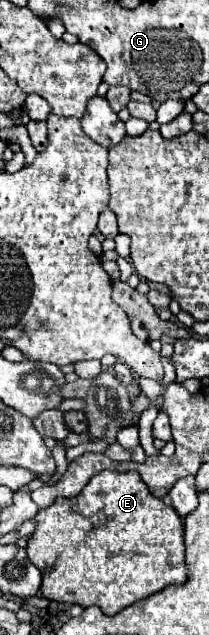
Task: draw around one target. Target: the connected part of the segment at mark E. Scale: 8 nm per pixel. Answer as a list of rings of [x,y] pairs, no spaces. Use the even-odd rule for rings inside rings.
[[[102,471],[72,499],[56,499],[34,517],[36,529],[28,539],[26,553],[42,571],[40,591],[46,599],[58,603],[76,603],[82,607],[98,605],[106,615],[116,615],[124,607],[146,599],[168,585],[186,583],[184,565],[184,523],[164,499],[150,495],[138,471],[118,473]]]

